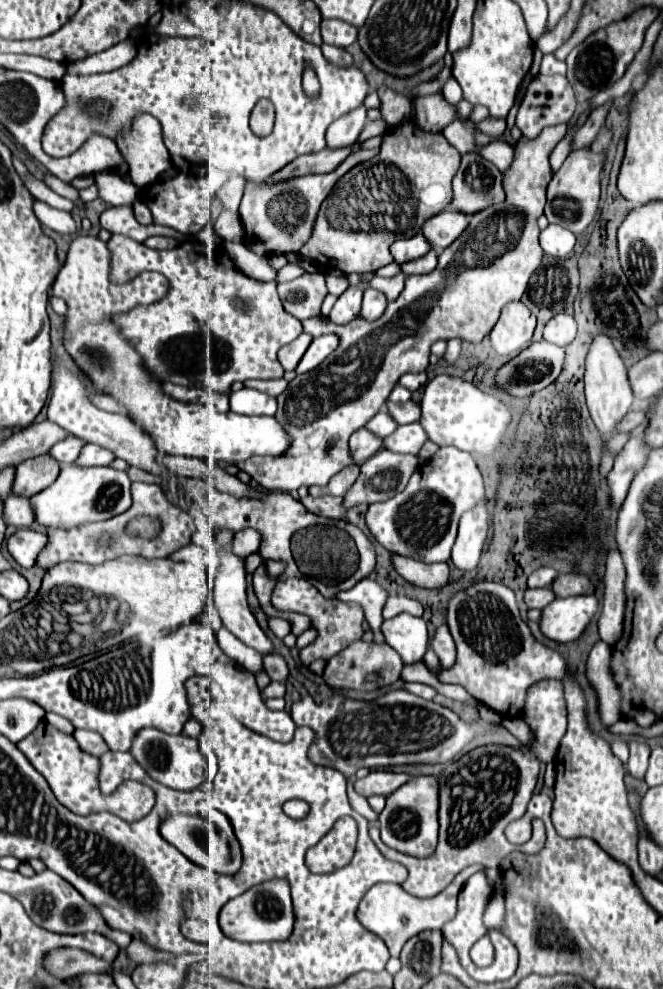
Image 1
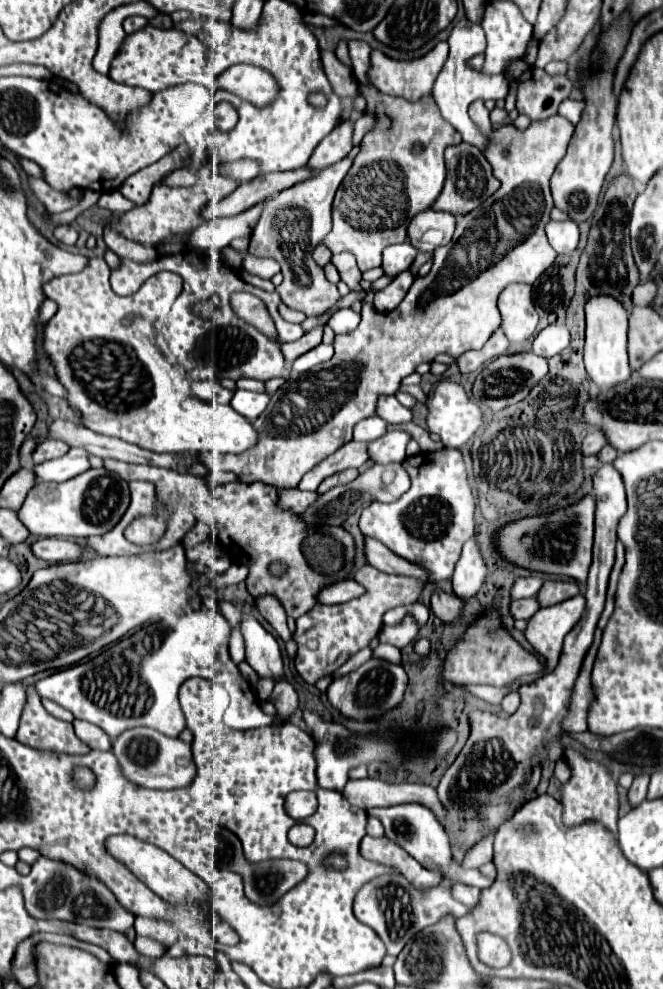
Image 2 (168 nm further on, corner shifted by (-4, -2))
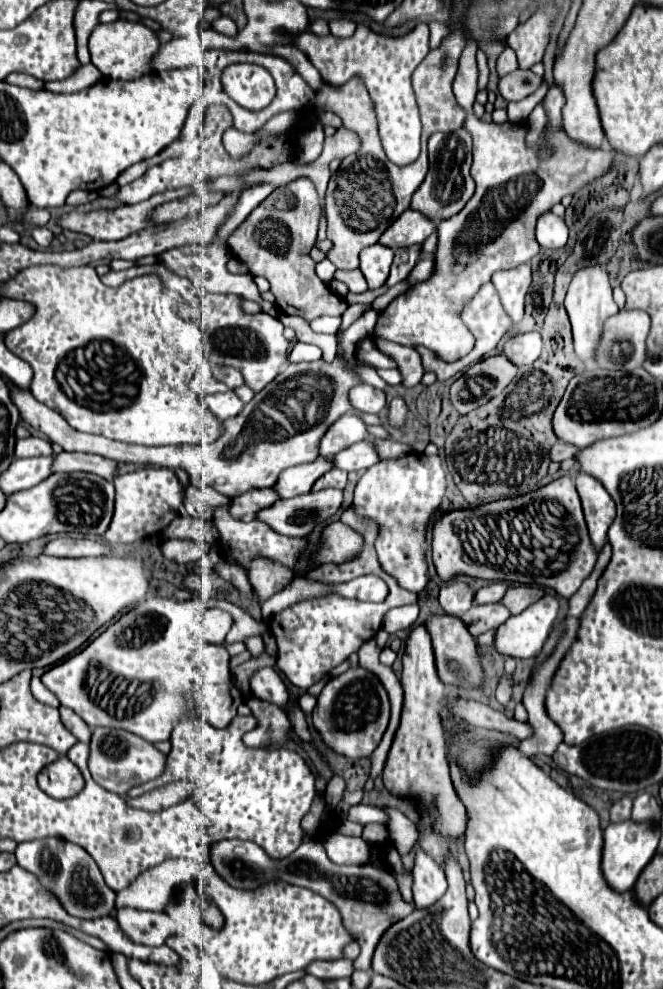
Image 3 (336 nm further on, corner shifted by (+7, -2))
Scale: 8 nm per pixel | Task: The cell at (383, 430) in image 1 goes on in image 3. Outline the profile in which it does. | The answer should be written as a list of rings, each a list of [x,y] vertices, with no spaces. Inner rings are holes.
[[[345,414],[327,430],[325,438],[321,440],[319,452],[321,456],[333,456],[365,438],[367,438],[365,422],[357,414]]]

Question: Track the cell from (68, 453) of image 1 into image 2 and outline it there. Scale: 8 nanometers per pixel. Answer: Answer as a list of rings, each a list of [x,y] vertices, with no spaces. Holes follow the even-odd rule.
[[[52,438],[52,440],[40,442],[40,444],[36,446],[36,450],[32,452],[32,460],[34,460],[34,464],[40,464],[40,462],[44,462],[44,460],[52,460],[52,458],[58,458],[58,456],[66,454],[68,448],[70,448],[70,446],[68,446],[66,442],[56,442],[56,440]]]

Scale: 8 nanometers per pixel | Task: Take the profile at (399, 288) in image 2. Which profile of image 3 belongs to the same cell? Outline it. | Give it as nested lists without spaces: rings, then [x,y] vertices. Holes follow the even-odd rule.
[[[409,246],[405,250],[395,250],[397,258],[391,266],[391,274],[387,278],[387,286],[395,286],[397,282],[405,280],[409,276],[409,272],[413,270],[413,266],[417,264],[417,258],[421,256],[421,246]]]

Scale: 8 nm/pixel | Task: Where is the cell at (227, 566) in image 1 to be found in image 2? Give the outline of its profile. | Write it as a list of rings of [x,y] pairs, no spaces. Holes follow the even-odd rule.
[[[244,616],[242,636],[246,640],[246,662],[256,670],[256,674],[270,680],[284,678],[278,642],[258,624],[254,616]]]

